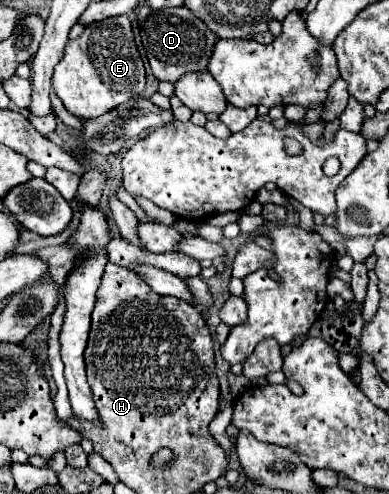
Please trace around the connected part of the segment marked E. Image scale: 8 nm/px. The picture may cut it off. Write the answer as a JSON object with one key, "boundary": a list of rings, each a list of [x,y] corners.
{"boundary":[[[114,16],[86,26],[84,34],[70,40],[62,60],[54,66],[52,88],[68,112],[86,120],[106,114],[122,102],[144,92],[144,62],[138,54],[132,22],[128,16]]]}

